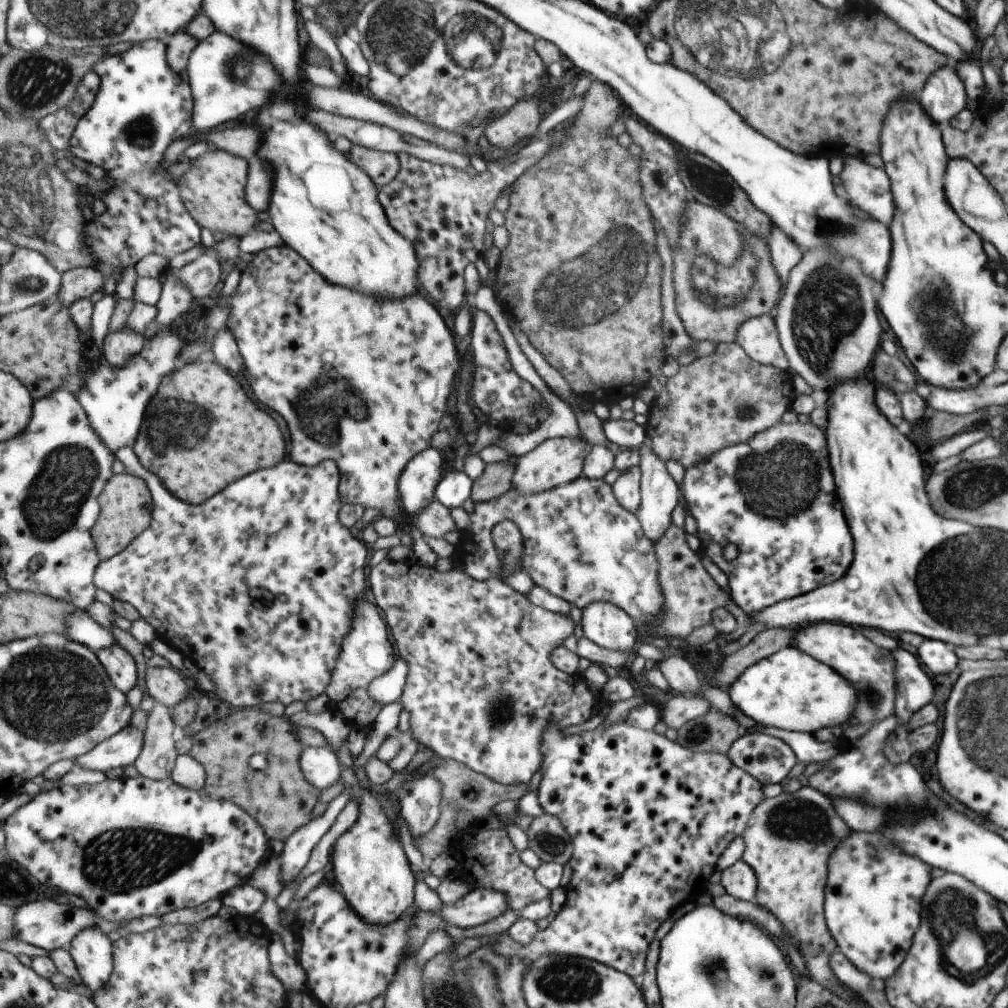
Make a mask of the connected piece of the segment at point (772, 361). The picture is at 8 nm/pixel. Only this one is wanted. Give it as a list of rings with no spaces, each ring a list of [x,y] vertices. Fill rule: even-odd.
[[[772,314],[747,318],[741,322],[734,343],[743,348],[744,354],[754,362],[780,370],[788,368],[787,356],[780,346],[779,332]]]

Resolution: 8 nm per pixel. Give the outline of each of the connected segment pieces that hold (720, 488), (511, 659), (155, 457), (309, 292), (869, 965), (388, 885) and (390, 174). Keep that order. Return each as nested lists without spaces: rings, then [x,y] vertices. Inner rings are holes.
[[[778,421],[769,429],[763,430],[755,436],[750,437],[748,441],[730,445],[721,448],[719,451],[711,454],[704,461],[693,465],[692,468],[685,469],[683,480],[681,480],[681,495],[684,495],[685,506],[695,519],[697,532],[693,534],[700,543],[700,550],[703,555],[708,556],[711,562],[723,572],[727,578],[729,586],[729,594],[734,603],[746,613],[760,613],[768,606],[775,605],[780,600],[790,599],[815,590],[817,587],[831,584],[838,578],[845,575],[852,562],[852,539],[849,535],[847,524],[843,514],[841,514],[841,506],[835,498],[835,488],[833,488],[833,478],[831,478],[831,470],[829,470],[829,462],[827,462],[827,448],[825,448],[825,438],[823,438],[824,430],[814,426],[811,422],[793,422],[783,423]],[[727,544],[733,544],[737,549],[737,556],[729,562],[723,558],[722,550]]]
[[[501,521],[492,529],[492,541],[495,543],[497,554],[500,555],[501,572],[497,576],[489,576],[487,580],[478,581],[464,571],[452,568],[451,570],[438,571],[434,567],[425,568],[415,564],[411,559],[411,566],[405,564],[405,561],[393,562],[391,558],[383,558],[377,565],[369,569],[369,597],[376,602],[379,612],[384,614],[385,624],[389,627],[389,634],[392,634],[393,644],[397,648],[397,656],[407,662],[407,674],[405,684],[399,697],[402,709],[409,712],[409,728],[411,728],[411,737],[419,742],[420,747],[430,748],[434,755],[444,759],[456,760],[465,764],[467,768],[483,774],[489,780],[499,782],[499,784],[527,784],[533,773],[540,768],[543,755],[540,753],[545,730],[549,726],[577,726],[589,720],[591,716],[591,706],[593,712],[599,712],[599,696],[591,692],[585,682],[582,682],[583,690],[579,690],[578,674],[568,675],[562,670],[557,670],[551,661],[551,654],[563,638],[567,638],[573,632],[573,622],[568,615],[557,614],[543,610],[539,606],[531,604],[525,596],[514,591],[509,585],[503,582],[507,576],[514,572],[521,572],[521,558],[524,557],[523,536],[514,522]]]
[[[202,359],[186,363],[181,369],[173,371],[161,382],[159,392],[149,402],[145,422],[141,426],[141,438],[138,438],[134,450],[141,460],[141,464],[157,474],[169,492],[189,504],[203,504],[213,498],[217,492],[233,484],[235,480],[261,470],[271,468],[285,460],[285,440],[277,420],[251,400],[237,378],[216,361]]]
[[[285,244],[257,252],[256,257],[248,262],[245,270],[242,271],[237,290],[231,296],[225,296],[223,293],[217,304],[231,310],[226,328],[233,332],[237,340],[237,346],[245,360],[245,376],[253,389],[254,396],[265,406],[277,410],[289,422],[292,439],[290,460],[301,466],[317,466],[321,462],[335,461],[340,470],[340,496],[343,504],[359,504],[364,509],[373,508],[378,516],[382,515],[394,521],[399,527],[399,532],[407,530],[408,526],[398,522],[403,518],[402,509],[397,504],[399,472],[415,454],[419,454],[429,446],[429,438],[439,431],[439,420],[443,416],[445,400],[449,396],[451,382],[453,382],[453,372],[457,368],[457,352],[451,340],[451,332],[443,324],[437,310],[425,300],[421,291],[407,298],[384,299],[375,298],[375,296],[367,298],[356,290],[337,286],[337,283],[325,280],[324,275],[319,274],[306,258]]]
[[[853,832],[835,854],[829,856],[827,878],[823,888],[823,918],[837,950],[873,981],[881,983],[892,976],[907,956],[913,932],[919,926],[919,906],[923,890],[929,882],[929,866],[917,856],[903,854],[895,844],[885,840],[879,832]]]
[[[341,765],[341,780],[350,787],[349,801],[358,804],[357,818],[337,840],[332,854],[332,873],[337,887],[344,896],[344,902],[367,924],[388,925],[413,905],[413,874],[409,862],[391,832],[389,820],[381,814],[379,804],[369,790],[358,785],[350,767]]]
[[[351,145],[349,159],[361,167],[377,188],[389,184],[400,170],[399,156],[389,151],[378,151]]]

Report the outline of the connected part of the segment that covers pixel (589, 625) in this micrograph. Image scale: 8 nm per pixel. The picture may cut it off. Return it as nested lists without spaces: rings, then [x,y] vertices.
[[[609,602],[583,606],[580,623],[582,636],[601,648],[631,652],[638,639],[632,618]]]

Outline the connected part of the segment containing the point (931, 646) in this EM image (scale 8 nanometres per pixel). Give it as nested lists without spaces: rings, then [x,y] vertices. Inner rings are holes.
[[[923,639],[914,653],[930,677],[951,672],[958,659],[950,645],[933,639]]]

